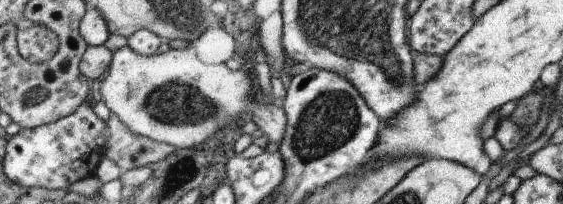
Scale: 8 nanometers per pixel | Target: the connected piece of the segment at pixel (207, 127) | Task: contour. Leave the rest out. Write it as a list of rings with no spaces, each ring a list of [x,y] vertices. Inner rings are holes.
[[[125,46],[112,53],[107,77],[100,83],[98,91],[105,107],[131,133],[157,141],[157,143],[167,143],[167,145],[173,145],[174,148],[195,147],[211,138],[213,133],[223,125],[236,123],[243,115],[249,114],[251,119],[247,120],[247,125],[258,128],[263,135],[267,136],[267,143],[274,143],[279,147],[287,125],[284,110],[273,104],[267,105],[263,101],[255,101],[249,94],[249,83],[249,75],[241,70],[233,71],[230,64],[201,63],[195,56],[193,47],[190,46],[179,50],[170,49],[165,53],[155,53],[151,56],[137,55]]]

